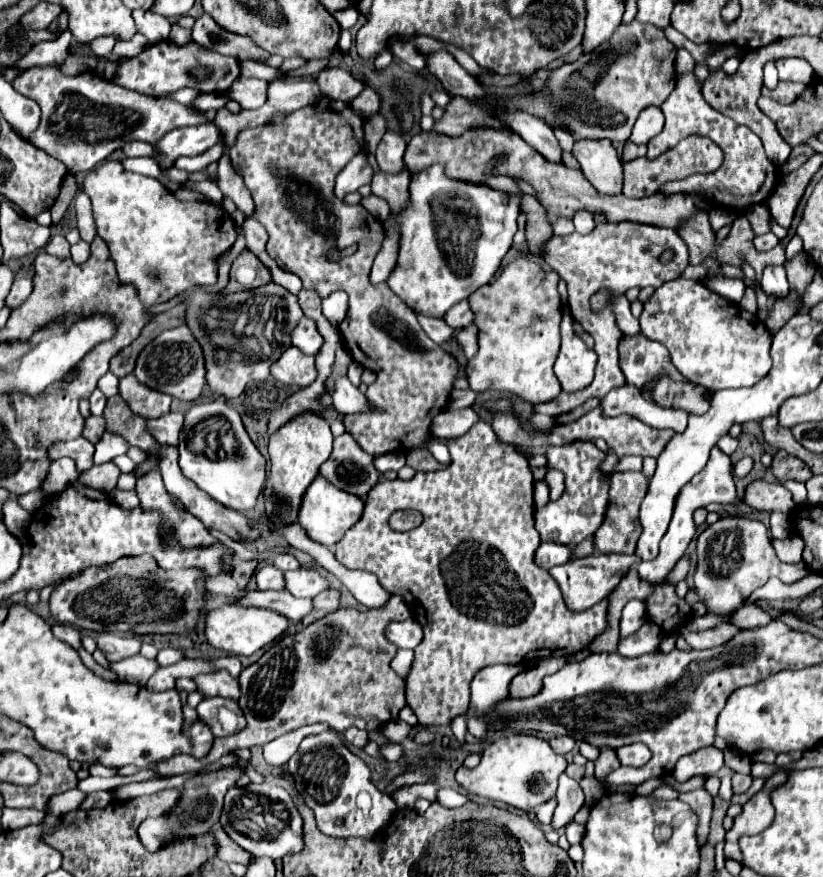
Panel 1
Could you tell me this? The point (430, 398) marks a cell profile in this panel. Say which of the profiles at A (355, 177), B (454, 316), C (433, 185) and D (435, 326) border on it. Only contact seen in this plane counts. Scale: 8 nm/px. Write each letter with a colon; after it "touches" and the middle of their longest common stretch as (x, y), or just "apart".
A: touches (337, 175)
B: apart
C: touches (400, 298)
D: touches (426, 332)

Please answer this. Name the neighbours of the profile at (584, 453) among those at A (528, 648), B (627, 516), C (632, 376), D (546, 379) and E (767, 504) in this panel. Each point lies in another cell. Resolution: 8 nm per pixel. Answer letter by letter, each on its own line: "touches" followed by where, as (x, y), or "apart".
A: touches (535, 527)
B: touches (607, 509)
C: apart
D: apart
E: apart

